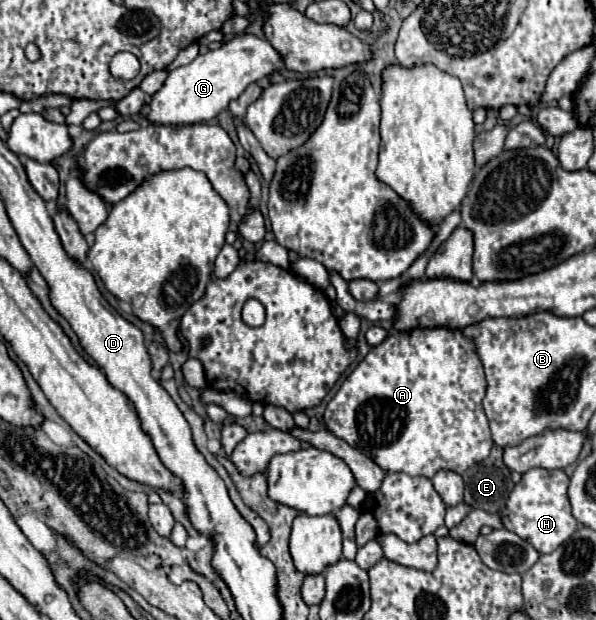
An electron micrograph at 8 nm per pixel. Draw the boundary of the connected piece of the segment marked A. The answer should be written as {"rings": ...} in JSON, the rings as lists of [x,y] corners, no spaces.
{"rings":[[[417,328],[391,334],[379,346],[371,348],[329,400],[323,422],[333,436],[373,458],[385,472],[393,470],[425,478],[433,478],[437,470],[461,474],[485,460],[493,448],[489,420],[481,406],[485,390],[483,366],[471,338],[449,328]]]}

